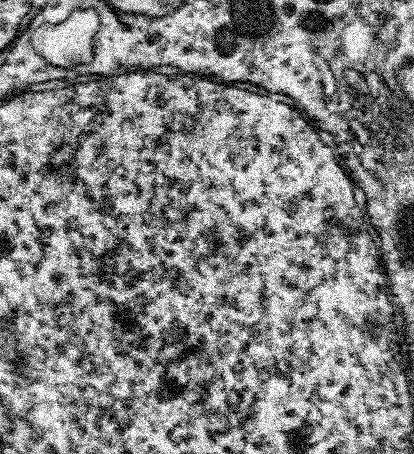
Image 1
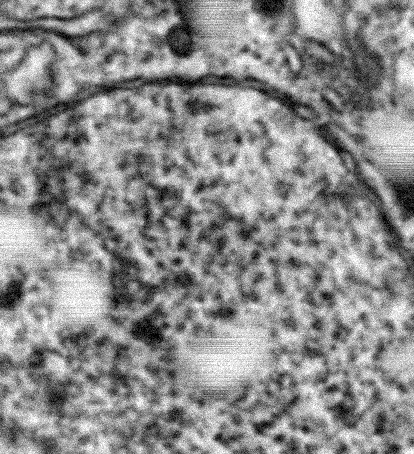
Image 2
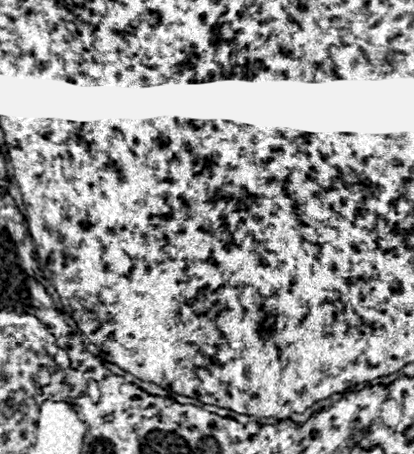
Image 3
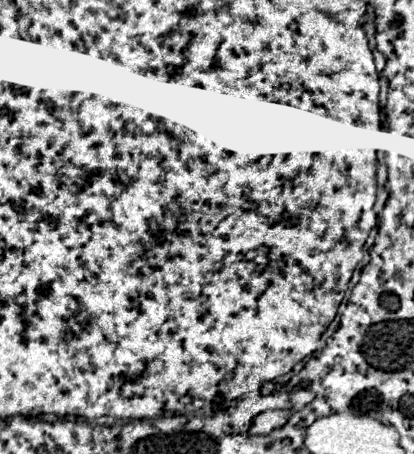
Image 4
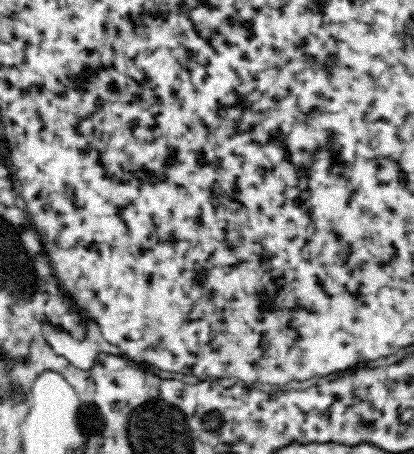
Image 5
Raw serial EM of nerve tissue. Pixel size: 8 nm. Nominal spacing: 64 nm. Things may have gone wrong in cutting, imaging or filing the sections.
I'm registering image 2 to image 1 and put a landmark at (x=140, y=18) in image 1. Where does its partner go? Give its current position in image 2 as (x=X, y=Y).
(x=93, y=39)

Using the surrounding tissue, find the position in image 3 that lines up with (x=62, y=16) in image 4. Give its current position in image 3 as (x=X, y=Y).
(x=353, y=6)

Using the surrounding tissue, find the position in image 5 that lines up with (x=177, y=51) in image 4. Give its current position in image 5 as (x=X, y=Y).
(x=359, y=152)

